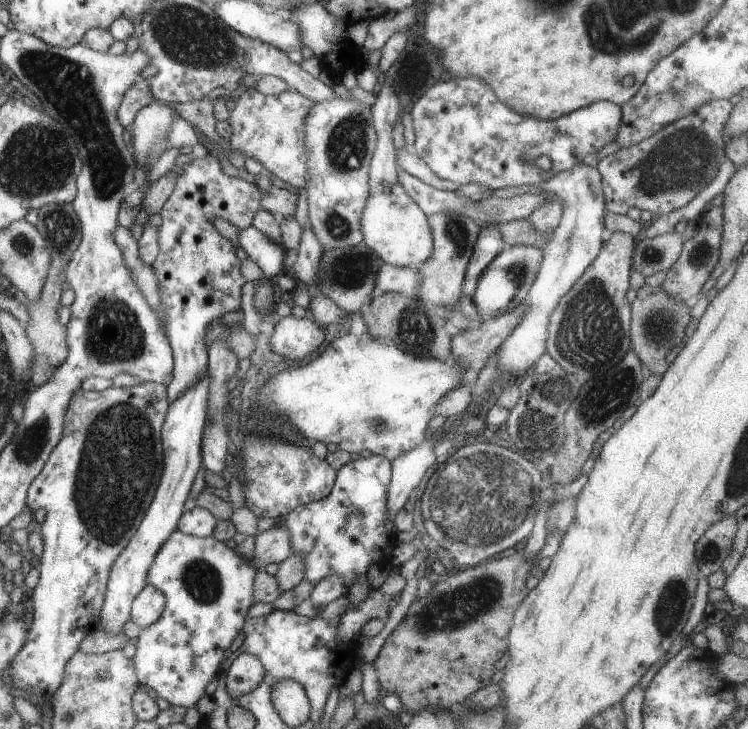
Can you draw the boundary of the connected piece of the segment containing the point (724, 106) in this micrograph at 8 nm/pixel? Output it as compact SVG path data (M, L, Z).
M717 99L702 104L693 114L666 124L650 137L621 147L596 165L604 196L604 212L625 215L631 206L649 211L653 219L681 208L705 188L719 165L727 160L722 135L731 102Z

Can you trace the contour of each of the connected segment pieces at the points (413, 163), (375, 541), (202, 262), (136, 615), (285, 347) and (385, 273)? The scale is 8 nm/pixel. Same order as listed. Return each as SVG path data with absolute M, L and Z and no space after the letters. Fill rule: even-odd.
M396 149L396 161L398 168L418 178L422 183L432 186L434 189L453 192L459 186L457 183L441 178L438 174L435 174L435 172L425 164L424 160L421 160L413 153L412 149Z
M370 455L350 460L336 470L334 486L325 498L293 508L284 517L282 524L288 530L292 553L302 556L303 576L313 585L323 577L337 574L343 579L346 587L355 582L358 576L365 575L369 564L391 566L391 552L397 544L395 528L391 519L386 516L385 501L387 485L390 481L390 460L381 455Z
M213 155L193 158L187 165L176 168L174 189L158 212L161 224L158 228L158 253L151 266L158 280L160 303L164 308L163 330L172 350L172 377L166 388L170 404L182 392L192 387L208 367L207 348L204 345L205 327L217 317L239 309L241 286L245 278L239 273L240 260L235 255L233 244L224 239L211 224L211 218L222 218L239 229L251 225L253 215L260 209L260 192L253 183L229 177L220 171L220 164Z
M145 585L132 600L130 620L140 629L159 623L166 615L166 598L151 585Z
M274 317L270 326L271 350L279 356L293 360L299 360L309 354L319 347L325 338L323 327L305 317Z
M383 263L376 272L373 296L391 291L405 297L415 297L419 279L418 272L413 268Z

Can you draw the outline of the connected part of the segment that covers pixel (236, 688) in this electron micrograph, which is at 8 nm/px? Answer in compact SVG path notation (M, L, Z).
M239 653L226 670L227 694L239 698L252 691L264 677L264 668L253 653Z

